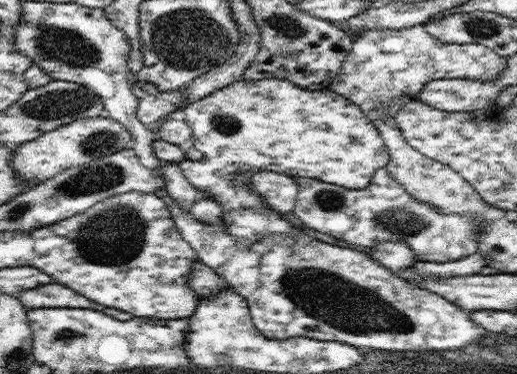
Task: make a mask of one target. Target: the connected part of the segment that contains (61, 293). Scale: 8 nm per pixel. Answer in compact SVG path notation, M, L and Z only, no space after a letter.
M53 281L47 285L41 285L35 289L25 290L19 293L19 301L28 309L37 308L81 308L97 309L103 313L109 313L111 317L117 317L121 321L131 319L131 315L122 309L109 309L105 305L97 305L88 297L69 289L66 285Z

